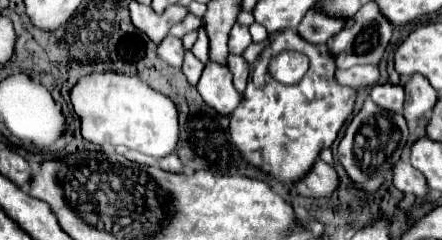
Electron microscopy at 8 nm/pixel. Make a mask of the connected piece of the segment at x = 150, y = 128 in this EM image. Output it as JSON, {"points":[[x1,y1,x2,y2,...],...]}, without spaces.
{"points":[[88,73,70,89,74,113,80,119,80,135,94,145,124,145,144,155,162,159,178,143,178,111,172,101,144,81,124,73]]}

